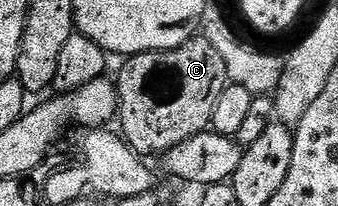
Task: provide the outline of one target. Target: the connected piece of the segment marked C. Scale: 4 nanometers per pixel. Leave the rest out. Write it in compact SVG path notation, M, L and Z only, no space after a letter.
M202 35L194 36L187 43L174 49L160 49L154 53L136 53L124 62L121 74L115 77L117 86L117 117L121 121L120 136L140 155L164 155L171 147L179 147L187 139L206 132L212 126L215 103L230 84L227 66L211 43Z

